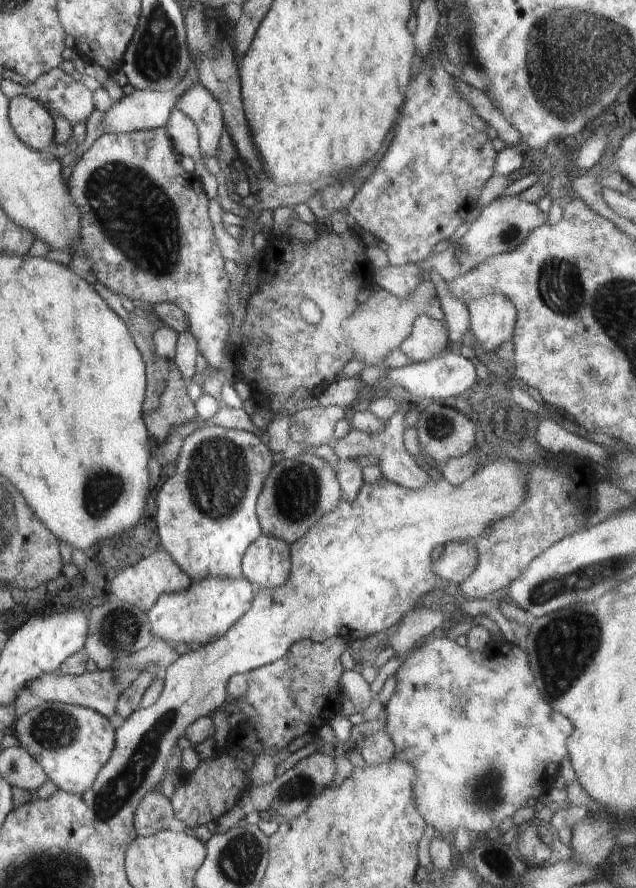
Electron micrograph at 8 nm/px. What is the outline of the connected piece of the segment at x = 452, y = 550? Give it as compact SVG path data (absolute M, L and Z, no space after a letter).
M448 543L443 555L431 562L441 584L463 583L476 568L478 553L475 543Z

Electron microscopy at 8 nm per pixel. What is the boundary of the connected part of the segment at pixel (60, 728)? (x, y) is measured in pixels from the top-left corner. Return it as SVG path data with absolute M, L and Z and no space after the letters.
M46 701L24 714L16 720L14 725L15 736L20 741L20 747L24 747L40 761L47 773L47 778L50 778L58 789L77 795L86 793L94 786L99 773L114 752L114 728L110 726L110 720L101 715L99 711L86 707Z

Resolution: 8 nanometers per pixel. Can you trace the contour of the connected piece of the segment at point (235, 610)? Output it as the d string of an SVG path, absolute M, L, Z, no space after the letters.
M210 577L203 581L192 581L186 592L163 594L156 606L146 613L150 618L154 636L169 645L204 646L224 636L227 630L250 610L255 592L254 586L246 578Z

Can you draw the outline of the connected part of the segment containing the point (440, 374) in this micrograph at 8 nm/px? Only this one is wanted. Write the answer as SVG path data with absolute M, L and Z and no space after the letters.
M444 351L440 356L432 360L419 363L408 363L401 367L386 367L388 380L392 384L398 384L402 390L406 390L415 401L424 400L426 403L432 400L439 401L443 398L456 398L467 396L475 388L478 378L476 368L470 359L462 355Z

